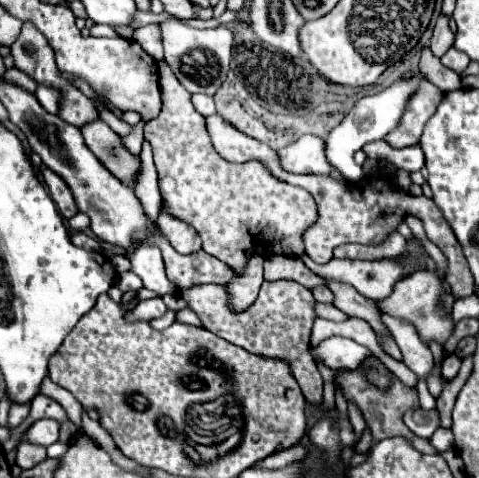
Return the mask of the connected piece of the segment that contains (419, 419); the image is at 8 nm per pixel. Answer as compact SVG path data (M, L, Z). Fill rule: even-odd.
M408 410L404 414L404 424L420 438L430 438L434 434L434 430L440 426L438 424L438 412L436 410Z

